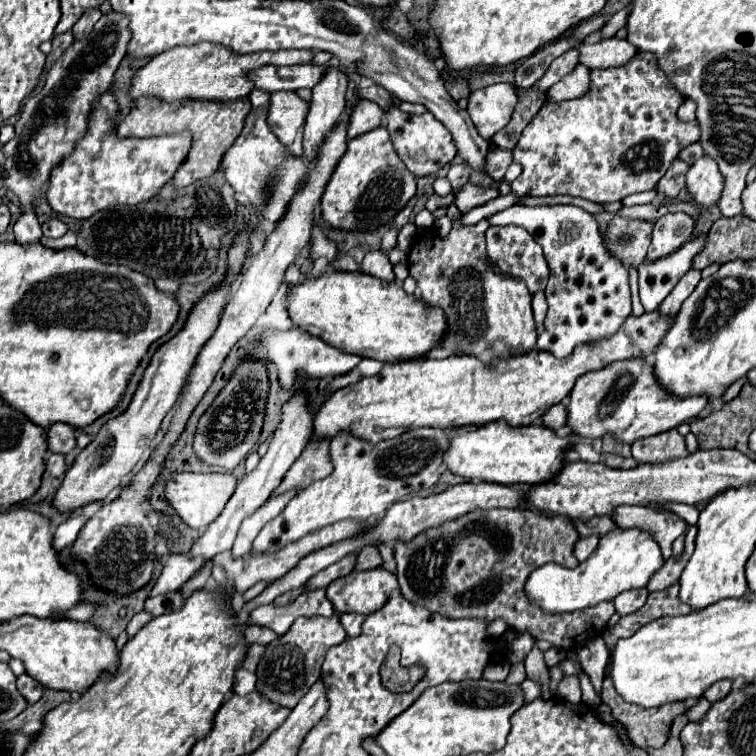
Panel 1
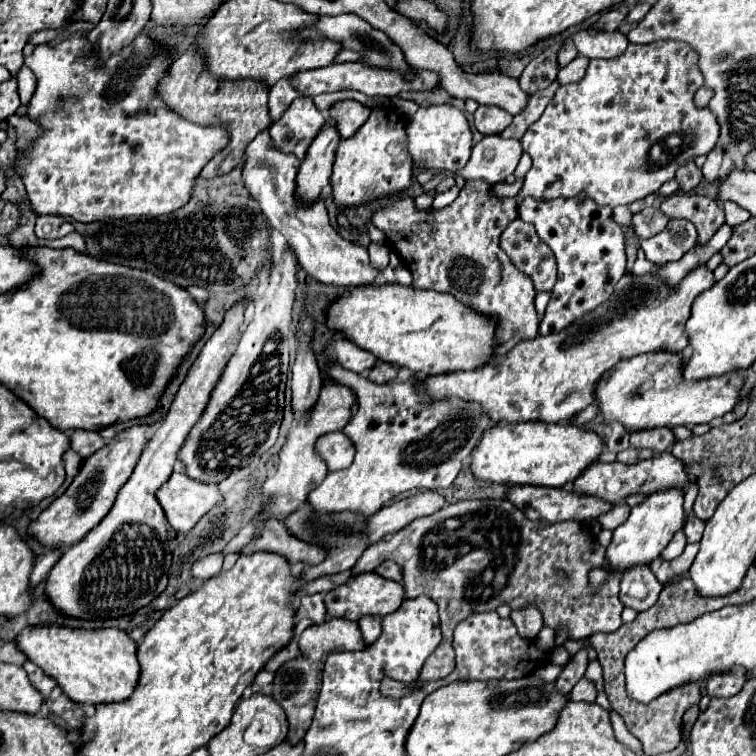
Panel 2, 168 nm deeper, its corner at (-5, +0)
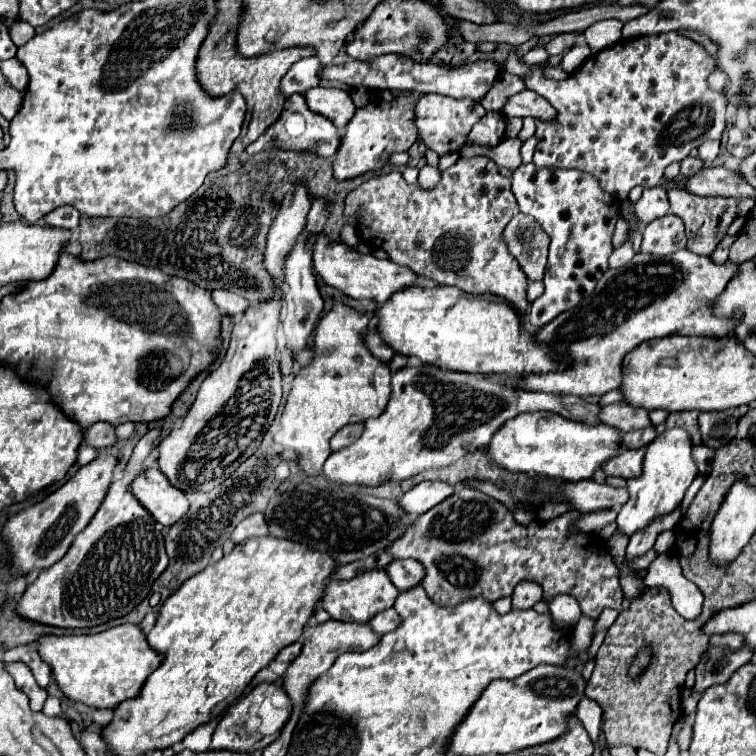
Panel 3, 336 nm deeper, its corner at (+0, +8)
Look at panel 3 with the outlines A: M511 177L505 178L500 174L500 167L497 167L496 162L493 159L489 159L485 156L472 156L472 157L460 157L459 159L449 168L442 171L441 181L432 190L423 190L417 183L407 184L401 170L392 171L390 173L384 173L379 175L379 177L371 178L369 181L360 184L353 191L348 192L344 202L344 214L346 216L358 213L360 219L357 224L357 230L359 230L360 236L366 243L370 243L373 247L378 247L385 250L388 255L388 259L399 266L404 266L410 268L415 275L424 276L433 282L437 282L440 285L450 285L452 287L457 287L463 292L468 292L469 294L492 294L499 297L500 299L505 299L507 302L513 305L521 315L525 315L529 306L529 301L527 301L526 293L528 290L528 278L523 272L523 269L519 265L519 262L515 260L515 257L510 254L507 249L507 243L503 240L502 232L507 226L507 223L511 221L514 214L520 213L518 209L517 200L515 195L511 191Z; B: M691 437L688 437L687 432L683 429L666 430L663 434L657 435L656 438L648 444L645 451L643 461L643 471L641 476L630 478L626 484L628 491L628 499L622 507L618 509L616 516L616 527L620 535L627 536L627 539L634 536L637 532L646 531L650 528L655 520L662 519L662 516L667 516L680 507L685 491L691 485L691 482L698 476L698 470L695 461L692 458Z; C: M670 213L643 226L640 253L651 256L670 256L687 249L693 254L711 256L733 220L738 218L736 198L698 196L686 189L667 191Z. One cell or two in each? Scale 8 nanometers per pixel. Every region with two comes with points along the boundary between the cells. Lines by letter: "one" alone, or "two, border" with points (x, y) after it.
A: one
B: one
C: two, border (670, 213), (674, 213), (682, 221), (685, 231), (686, 248)

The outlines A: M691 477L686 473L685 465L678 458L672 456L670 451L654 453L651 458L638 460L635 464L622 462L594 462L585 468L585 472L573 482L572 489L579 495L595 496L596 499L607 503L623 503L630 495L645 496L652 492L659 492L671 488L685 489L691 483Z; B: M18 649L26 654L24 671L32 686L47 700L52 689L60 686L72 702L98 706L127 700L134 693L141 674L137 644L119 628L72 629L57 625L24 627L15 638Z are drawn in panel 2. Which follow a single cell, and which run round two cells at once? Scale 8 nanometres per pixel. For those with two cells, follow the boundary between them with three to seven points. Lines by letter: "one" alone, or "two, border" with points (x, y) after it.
A: one
B: two, border (27, 659), (33, 661), (57, 684)

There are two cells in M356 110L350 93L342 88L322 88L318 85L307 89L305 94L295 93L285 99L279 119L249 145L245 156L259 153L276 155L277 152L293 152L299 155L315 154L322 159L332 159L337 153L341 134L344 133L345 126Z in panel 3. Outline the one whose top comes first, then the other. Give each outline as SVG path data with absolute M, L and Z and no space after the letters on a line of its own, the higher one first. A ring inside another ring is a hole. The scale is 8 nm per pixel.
M318 85L307 89L304 95L312 112L325 116L341 134L344 133L345 126L357 110L349 92L342 88L322 88Z
M295 93L285 99L279 119L267 128L255 142L246 149L245 156L249 157L264 153L276 155L277 152L293 152L295 154L315 154L322 159L333 158L340 144L341 133L331 120L312 112L304 94Z

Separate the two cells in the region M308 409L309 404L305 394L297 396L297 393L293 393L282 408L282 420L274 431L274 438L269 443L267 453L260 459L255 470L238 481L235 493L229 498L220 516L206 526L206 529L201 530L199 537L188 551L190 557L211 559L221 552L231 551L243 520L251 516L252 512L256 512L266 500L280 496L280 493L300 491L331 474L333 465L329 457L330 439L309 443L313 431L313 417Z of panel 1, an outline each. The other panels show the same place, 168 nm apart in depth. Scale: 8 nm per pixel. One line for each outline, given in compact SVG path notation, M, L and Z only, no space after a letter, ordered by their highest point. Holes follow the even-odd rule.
M293 393L292 397L282 408L282 420L274 431L274 438L269 443L267 453L260 459L255 470L250 472L250 474L246 474L238 481L235 493L229 498L225 509L223 512L220 512L220 516L214 522L211 522L209 526L206 526L206 529L201 530L199 537L197 537L188 551L190 557L211 559L221 552L232 550L243 520L251 516L252 512L256 512L256 509L259 509L266 500L270 499L271 493L282 483L287 470L308 446L313 431L313 417L309 414L308 409L309 404L305 394L301 393L301 396L297 396L297 393Z
M330 439L308 443L301 456L287 470L282 483L271 493L271 497L280 496L280 493L284 492L300 491L309 484L329 476L333 470L329 446Z

